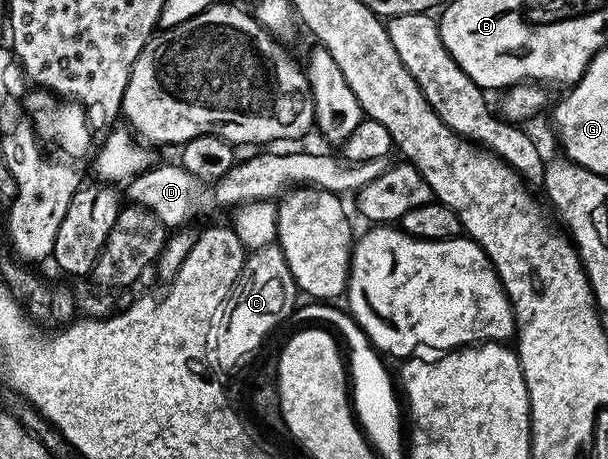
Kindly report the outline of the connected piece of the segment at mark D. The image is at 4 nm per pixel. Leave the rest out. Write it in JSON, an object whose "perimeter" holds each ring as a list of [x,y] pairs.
{"perimeter":[[[288,151],[285,155],[252,155],[245,163],[236,161],[229,171],[222,178],[212,183],[211,186],[200,179],[194,178],[186,168],[177,165],[175,162],[174,164],[164,163],[161,167],[152,165],[149,166],[148,170],[135,175],[133,179],[127,180],[128,195],[126,191],[126,199],[129,204],[150,209],[150,213],[154,213],[154,217],[158,217],[163,221],[165,227],[180,229],[187,224],[184,223],[187,219],[202,214],[212,202],[221,203],[222,206],[229,207],[229,209],[235,209],[242,203],[262,203],[279,200],[293,187],[317,187],[323,191],[333,191],[335,195],[344,197],[347,196],[347,191],[355,193],[362,190],[366,185],[370,185],[370,181],[374,181],[374,177],[382,177],[382,173],[386,173],[386,169],[390,165],[387,158],[351,163],[349,159],[345,159],[339,154],[336,155],[319,155],[316,151]]]}

